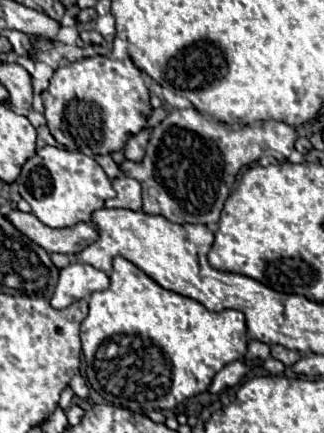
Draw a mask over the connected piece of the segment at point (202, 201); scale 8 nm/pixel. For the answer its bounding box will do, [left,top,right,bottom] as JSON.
[121,103,297,225]

